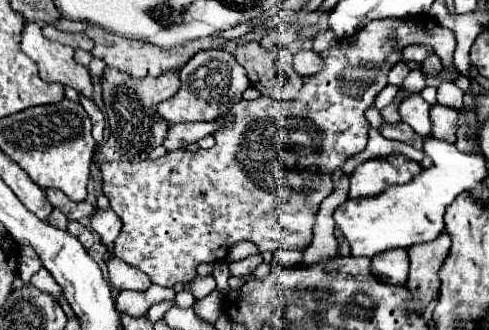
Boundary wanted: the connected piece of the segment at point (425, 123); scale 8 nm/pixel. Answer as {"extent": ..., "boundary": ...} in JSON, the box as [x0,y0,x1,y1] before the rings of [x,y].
{"extent":[399,95,431,137],"boundary":[[[419,95],[407,97],[407,99],[399,105],[399,115],[401,115],[401,121],[407,123],[417,135],[421,135],[421,137],[431,135],[429,103],[427,103],[423,97],[419,97]]]}

